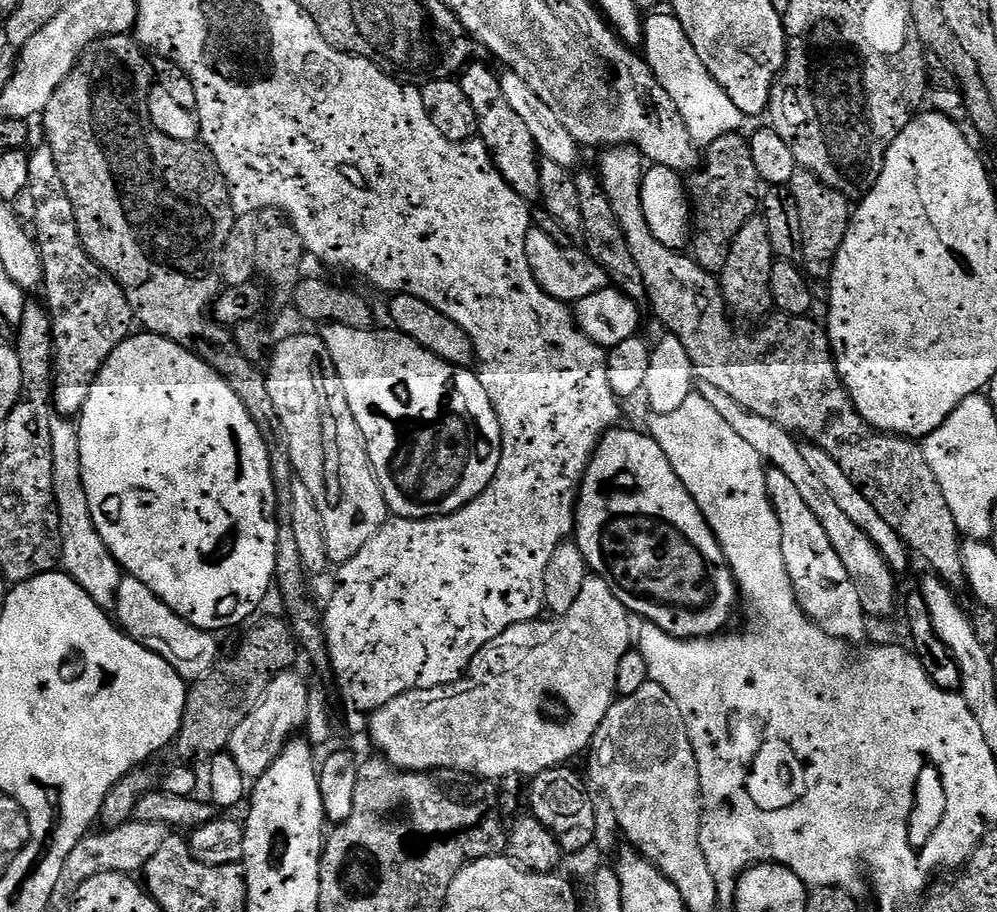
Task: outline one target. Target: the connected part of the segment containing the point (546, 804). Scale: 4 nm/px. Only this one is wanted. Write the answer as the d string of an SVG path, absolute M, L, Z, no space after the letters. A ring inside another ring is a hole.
M561 766L551 768L545 772L539 772L538 775L531 777L530 780L530 804L532 800L531 815L538 818L538 822L542 822L542 826L546 826L546 830L550 830L550 834L554 834L554 838L558 838L560 848L565 854L572 852L580 852L583 848L591 849L593 847L592 839L594 838L594 814L596 806L594 803L593 793L590 791L589 785L576 772L571 772L571 767Z

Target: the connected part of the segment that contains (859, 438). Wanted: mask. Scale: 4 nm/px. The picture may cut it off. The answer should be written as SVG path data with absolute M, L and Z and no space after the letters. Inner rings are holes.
M617 144L615 148L604 148L602 154L604 157L600 160L598 175L606 190L606 198L610 198L610 206L614 206L618 226L622 234L626 234L626 246L630 246L630 254L634 262L638 262L638 271L642 273L642 282L648 295L647 307L652 307L653 314L668 327L665 329L676 336L682 346L686 346L695 379L700 384L715 386L722 390L722 394L730 394L738 406L746 406L746 410L758 414L758 418L770 418L770 422L826 450L826 454L830 454L830 458L842 466L846 478L850 478L850 482L854 482L854 486L866 494L866 502L870 502L870 506L874 506L874 510L878 510L882 518L894 526L909 549L915 555L917 552L945 584L956 590L960 590L960 587L963 589L966 581L962 562L962 534L954 522L954 514L950 514L950 506L946 506L942 486L938 486L938 478L934 478L934 470L930 470L930 462L926 462L923 447L906 436L894 436L890 432L871 428L862 414L858 414L844 385L844 377L836 369L836 359L832 356L825 325L815 324L811 315L772 314L759 326L753 327L756 328L753 332L739 332L724 306L719 279L698 266L691 255L662 246L662 242L654 238L650 222L646 222L646 214L642 214L642 182L646 161L639 150L630 144Z

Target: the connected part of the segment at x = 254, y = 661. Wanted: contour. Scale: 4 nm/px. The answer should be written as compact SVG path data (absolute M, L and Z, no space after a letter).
M287 619L264 620L257 628L250 629L248 637L241 642L240 649L233 656L225 655L206 675L201 676L189 687L184 717L180 723L180 733L176 735L174 741L174 749L176 748L177 754L180 755L179 759L189 766L204 766L219 752L225 751L234 730L238 730L238 726L242 726L245 718L258 707L270 682L274 682L276 676L280 676L293 667L296 652L298 656L296 635L292 633L292 625Z

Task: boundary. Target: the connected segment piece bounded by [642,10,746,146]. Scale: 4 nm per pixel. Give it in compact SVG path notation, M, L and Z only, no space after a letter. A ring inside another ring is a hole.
M656 10L643 23L642 55L658 82L662 82L662 90L674 98L674 106L678 106L678 114L682 114L682 122L686 122L686 130L690 130L692 141L697 146L707 146L718 142L718 138L739 133L740 127L746 124L742 110L730 102L730 94L726 94L710 70L702 66L702 58L698 58L694 46L690 46L690 38L686 38L682 22L678 22L671 11Z

